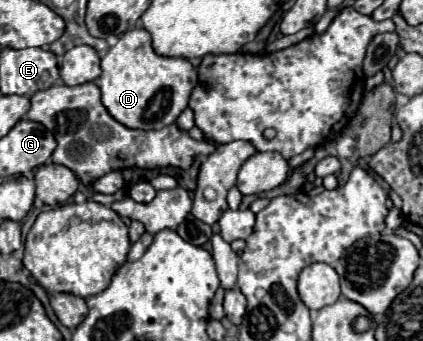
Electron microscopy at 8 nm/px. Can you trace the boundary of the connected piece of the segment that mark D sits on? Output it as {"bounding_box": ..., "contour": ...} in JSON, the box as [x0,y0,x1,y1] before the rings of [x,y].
{"bounding_box":[96,29,198,129],"contour":[[[146,29],[126,31],[120,41],[110,47],[110,51],[102,57],[102,75],[96,79],[96,85],[102,91],[102,103],[108,113],[130,129],[162,129],[176,121],[176,117],[188,107],[188,97],[198,83],[198,73],[188,59],[162,57],[154,53],[152,39]]]}

